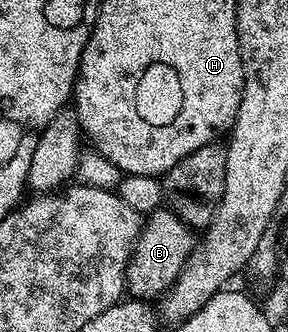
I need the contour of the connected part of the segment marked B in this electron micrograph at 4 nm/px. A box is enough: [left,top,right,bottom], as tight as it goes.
[126,206,197,301]

